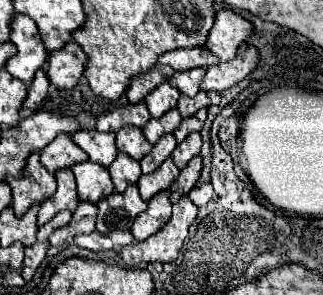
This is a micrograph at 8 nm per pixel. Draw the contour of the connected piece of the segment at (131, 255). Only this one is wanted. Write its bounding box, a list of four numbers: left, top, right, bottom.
[121,196,197,267]

